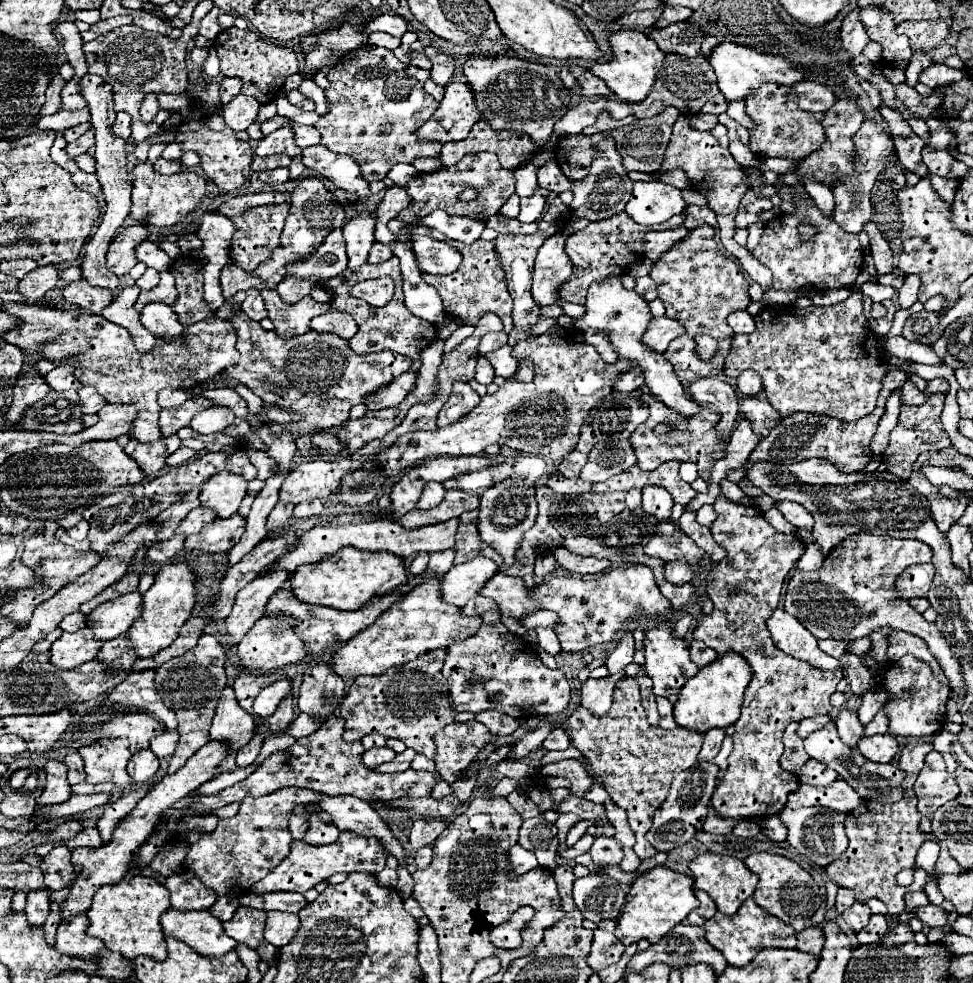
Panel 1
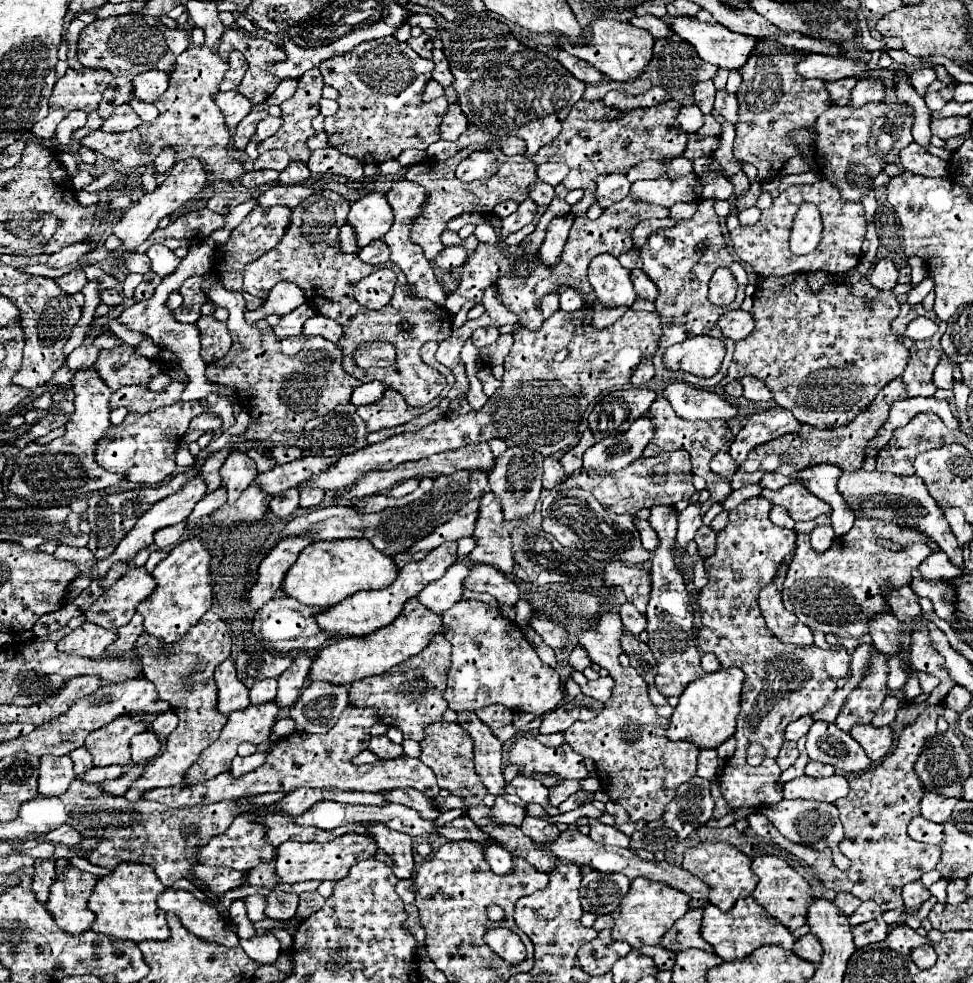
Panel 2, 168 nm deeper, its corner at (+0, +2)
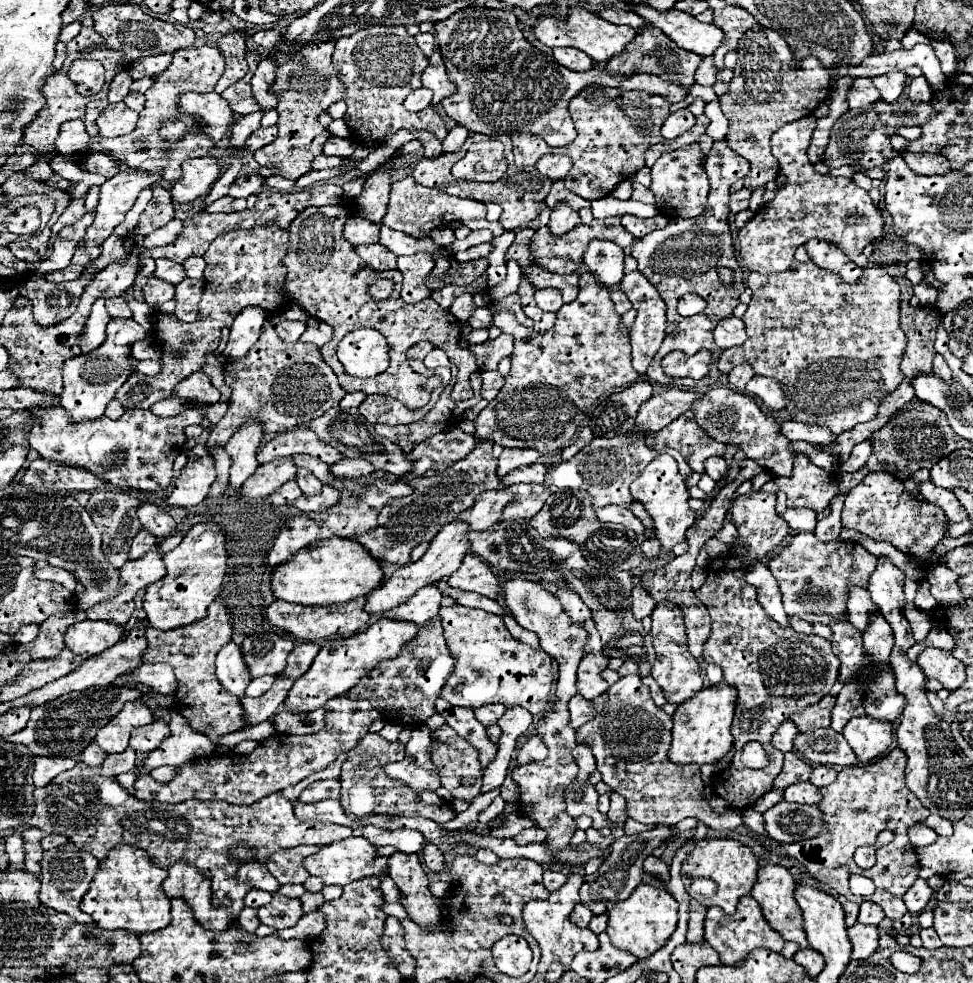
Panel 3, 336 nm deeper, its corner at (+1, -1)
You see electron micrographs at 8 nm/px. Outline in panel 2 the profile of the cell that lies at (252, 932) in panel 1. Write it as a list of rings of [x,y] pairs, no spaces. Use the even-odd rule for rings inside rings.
[[[265,895],[245,897],[245,905],[247,905],[247,917],[249,917],[249,921],[261,921],[261,919],[265,919]]]

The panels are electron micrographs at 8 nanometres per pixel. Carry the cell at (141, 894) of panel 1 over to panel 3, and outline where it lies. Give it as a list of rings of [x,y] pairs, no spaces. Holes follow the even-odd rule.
[[[116,846],[114,850],[108,852],[106,860],[100,862],[100,866],[98,866],[98,870],[94,874],[94,880],[90,884],[90,890],[84,894],[80,906],[104,930],[124,928],[124,930],[132,930],[136,934],[160,930],[162,926],[170,924],[170,898],[162,890],[162,882],[164,882],[166,874],[168,872],[164,868],[156,866],[142,848],[138,848],[138,846]]]

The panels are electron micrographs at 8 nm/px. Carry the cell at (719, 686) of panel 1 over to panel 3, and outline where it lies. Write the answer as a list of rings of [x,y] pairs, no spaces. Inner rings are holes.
[[[718,684],[700,690],[694,698],[682,702],[674,714],[672,746],[668,750],[668,760],[676,764],[714,764],[722,760],[732,748],[732,716],[736,706],[736,688]]]

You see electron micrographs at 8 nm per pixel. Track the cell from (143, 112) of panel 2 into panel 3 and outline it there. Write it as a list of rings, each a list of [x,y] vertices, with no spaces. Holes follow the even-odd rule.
[[[128,94],[128,96],[124,98],[124,104],[126,104],[130,110],[134,110],[134,112],[142,112],[144,102],[146,102],[144,94]]]

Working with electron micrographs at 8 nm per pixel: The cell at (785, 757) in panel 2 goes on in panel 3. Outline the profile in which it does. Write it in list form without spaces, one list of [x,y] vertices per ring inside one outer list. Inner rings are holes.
[[[788,752],[786,758],[784,758],[784,768],[780,772],[780,776],[776,776],[774,780],[774,788],[788,788],[790,784],[796,784],[796,782],[806,782],[812,774],[812,766],[796,752]]]

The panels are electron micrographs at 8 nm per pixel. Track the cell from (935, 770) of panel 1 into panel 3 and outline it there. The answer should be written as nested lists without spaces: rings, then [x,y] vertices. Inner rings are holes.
[[[928,816],[924,820],[926,826],[930,826],[938,836],[950,836],[952,834],[952,824],[946,822],[944,818],[938,818],[938,816]]]

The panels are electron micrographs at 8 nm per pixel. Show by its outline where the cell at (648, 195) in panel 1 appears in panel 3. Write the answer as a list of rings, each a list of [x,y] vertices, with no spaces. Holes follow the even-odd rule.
[[[694,142],[690,146],[682,146],[672,152],[664,152],[652,166],[652,184],[650,190],[656,196],[656,208],[664,216],[680,216],[680,218],[696,218],[706,210],[708,196],[708,176],[702,166],[702,150],[700,144]]]

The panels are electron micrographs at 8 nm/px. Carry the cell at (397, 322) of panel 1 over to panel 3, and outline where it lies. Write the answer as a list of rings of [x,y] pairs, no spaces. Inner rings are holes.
[[[320,206],[320,208],[306,208],[298,218],[290,224],[290,244],[284,264],[288,268],[286,276],[286,290],[288,296],[304,308],[310,316],[326,322],[334,328],[334,338],[320,348],[324,362],[336,372],[340,386],[346,392],[364,392],[366,395],[381,394],[392,396],[408,408],[422,408],[428,400],[432,390],[440,384],[438,376],[422,376],[416,374],[406,358],[410,346],[420,340],[432,342],[436,348],[442,348],[452,364],[458,368],[458,380],[470,378],[472,372],[478,370],[476,358],[470,350],[460,346],[462,324],[452,314],[442,310],[434,300],[424,300],[420,304],[406,304],[400,298],[400,274],[398,270],[388,272],[372,272],[366,262],[354,252],[354,246],[342,236],[344,222],[348,220],[348,210],[344,206]],[[378,278],[390,278],[394,282],[394,290],[386,300],[376,300],[370,296],[368,286]],[[356,328],[374,328],[388,340],[390,346],[390,366],[374,378],[352,378],[344,372],[336,348],[338,342]]]

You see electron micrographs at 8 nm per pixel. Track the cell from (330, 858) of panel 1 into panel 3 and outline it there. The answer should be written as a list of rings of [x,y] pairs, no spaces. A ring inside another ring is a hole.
[[[350,836],[350,838],[342,840],[342,842],[328,844],[328,846],[320,848],[316,854],[308,856],[304,860],[304,868],[312,876],[324,878],[324,884],[346,886],[346,884],[356,882],[360,878],[366,878],[366,876],[382,876],[382,874],[388,872],[388,858],[386,856],[378,856],[376,852],[378,852],[378,848],[374,844],[370,844],[366,838]]]

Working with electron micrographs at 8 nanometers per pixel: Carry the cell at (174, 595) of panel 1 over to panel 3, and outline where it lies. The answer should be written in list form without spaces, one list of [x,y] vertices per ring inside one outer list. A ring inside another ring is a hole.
[[[204,522],[192,526],[184,540],[164,556],[168,570],[166,576],[148,586],[144,594],[144,610],[150,626],[158,630],[172,630],[206,618],[206,610],[218,596],[228,566],[224,542],[224,532],[214,522]]]

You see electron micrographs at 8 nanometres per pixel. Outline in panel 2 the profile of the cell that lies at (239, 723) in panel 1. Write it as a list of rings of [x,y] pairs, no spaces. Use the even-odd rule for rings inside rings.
[[[233,659],[223,661],[215,669],[215,683],[219,689],[217,709],[221,715],[229,715],[233,711],[243,711],[249,707],[249,689],[237,679]]]

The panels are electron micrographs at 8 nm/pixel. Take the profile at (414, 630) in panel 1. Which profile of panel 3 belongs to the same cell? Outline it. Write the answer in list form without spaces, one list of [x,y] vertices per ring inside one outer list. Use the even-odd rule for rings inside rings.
[[[378,618],[364,632],[358,632],[348,638],[338,636],[338,638],[326,640],[322,650],[318,652],[318,658],[314,658],[310,670],[306,674],[302,674],[302,678],[298,678],[294,682],[294,686],[290,688],[290,692],[284,700],[284,706],[290,712],[312,712],[316,708],[322,708],[330,698],[342,696],[352,686],[356,686],[358,680],[370,672],[370,668],[378,666],[380,660],[394,658],[400,652],[400,648],[406,642],[410,642],[410,638],[414,638],[416,632],[418,632],[418,628],[412,624]]]

